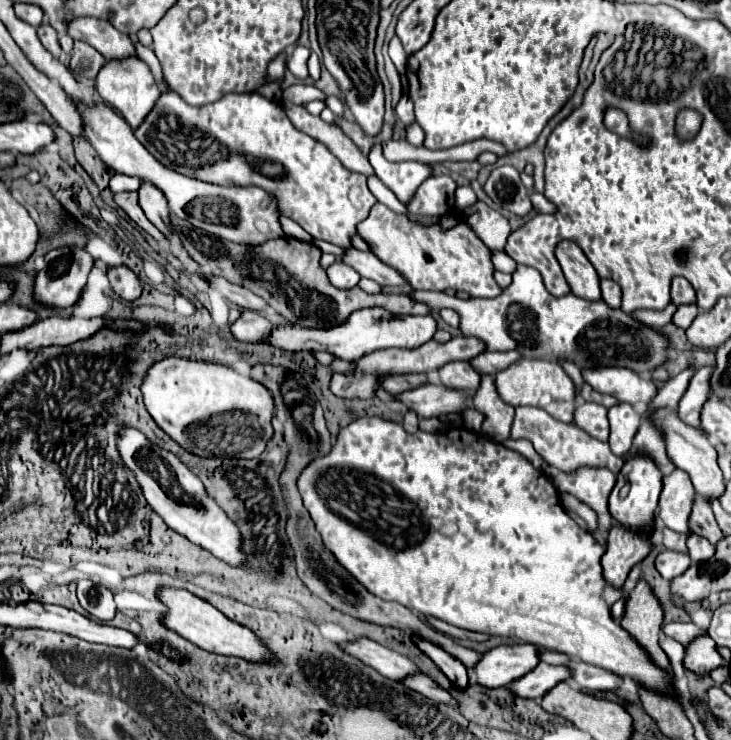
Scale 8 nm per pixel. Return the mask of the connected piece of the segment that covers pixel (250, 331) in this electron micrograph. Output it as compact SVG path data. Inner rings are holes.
M242 310L242 316L232 324L232 334L238 340L266 342L266 336L274 330L274 324L254 310Z

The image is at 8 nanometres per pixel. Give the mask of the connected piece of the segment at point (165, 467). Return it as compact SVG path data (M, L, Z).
M134 428L122 430L118 438L118 450L122 454L124 464L136 474L152 510L160 514L172 530L184 534L188 540L210 550L216 558L232 566L244 564L244 552L240 550L240 536L236 524L204 492L204 486L198 480L198 476L190 472L172 452L150 444L146 436Z

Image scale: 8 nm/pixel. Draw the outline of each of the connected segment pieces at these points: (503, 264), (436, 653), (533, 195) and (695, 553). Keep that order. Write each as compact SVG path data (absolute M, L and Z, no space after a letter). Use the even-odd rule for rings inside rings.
M504 250L492 254L492 264L494 264L496 270L500 270L500 272L508 272L508 274L514 272L514 268L516 268L516 262L514 262Z
M414 636L414 642L416 642L418 648L420 648L422 652L426 652L426 656L448 676L448 680L450 680L454 686L458 686L458 688L468 688L468 672L466 672L466 666L464 666L460 660L456 660L454 656L450 656L450 654L444 652L442 648L438 648L438 646L434 646L432 642L426 642L426 640L418 638L418 636Z
M530 192L530 200L534 204L534 210L538 210L538 212L554 212L556 210L540 192Z
M688 536L688 554L692 558L692 562L700 562L700 560L710 560L714 556L714 546L708 540L702 540L702 536Z

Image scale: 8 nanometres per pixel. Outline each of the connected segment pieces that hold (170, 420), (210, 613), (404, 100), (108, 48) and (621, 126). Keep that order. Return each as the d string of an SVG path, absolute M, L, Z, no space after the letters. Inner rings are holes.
M164 358L156 362L144 384L142 384L144 404L154 418L154 422L172 436L182 448L194 452L204 458L256 458L264 452L266 442L272 438L272 416L274 416L274 400L266 388L250 376L238 374L236 370L214 364L214 362L198 362L188 358Z
M164 588L160 590L160 600L168 606L168 614L164 618L164 624L178 632L182 638L190 640L192 644L200 646L202 650L214 652L214 654L224 654L224 656L236 656L242 660L250 662L260 662L260 664L278 664L278 656L262 642L248 626L242 626L222 612L218 612L210 602L190 594L188 590L174 590L174 588Z
M404 94L396 104L395 113L396 118L398 118L406 128L416 122L414 104L407 94Z
M74 18L68 22L68 34L94 46L104 58L124 58L134 54L132 40L98 18Z
M608 108L606 114L604 114L604 124L610 132L616 132L620 136L628 136L630 134L630 126L628 126L628 116L618 110L618 108Z

